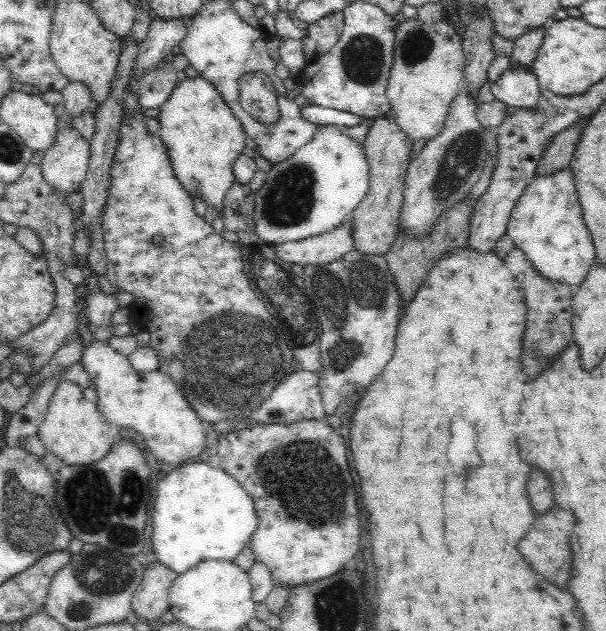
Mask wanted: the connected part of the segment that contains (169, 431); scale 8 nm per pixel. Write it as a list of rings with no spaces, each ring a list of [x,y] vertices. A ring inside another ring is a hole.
[[[109,342],[92,344],[81,353],[82,366],[89,374],[91,386],[96,393],[96,408],[106,422],[115,430],[133,429],[137,431],[138,439],[144,448],[149,450],[157,463],[163,465],[183,465],[185,461],[193,461],[195,457],[202,457],[205,451],[206,424],[199,419],[197,413],[190,408],[187,398],[183,396],[177,382],[163,370],[152,370],[147,373],[135,371],[127,357],[117,353]]]

